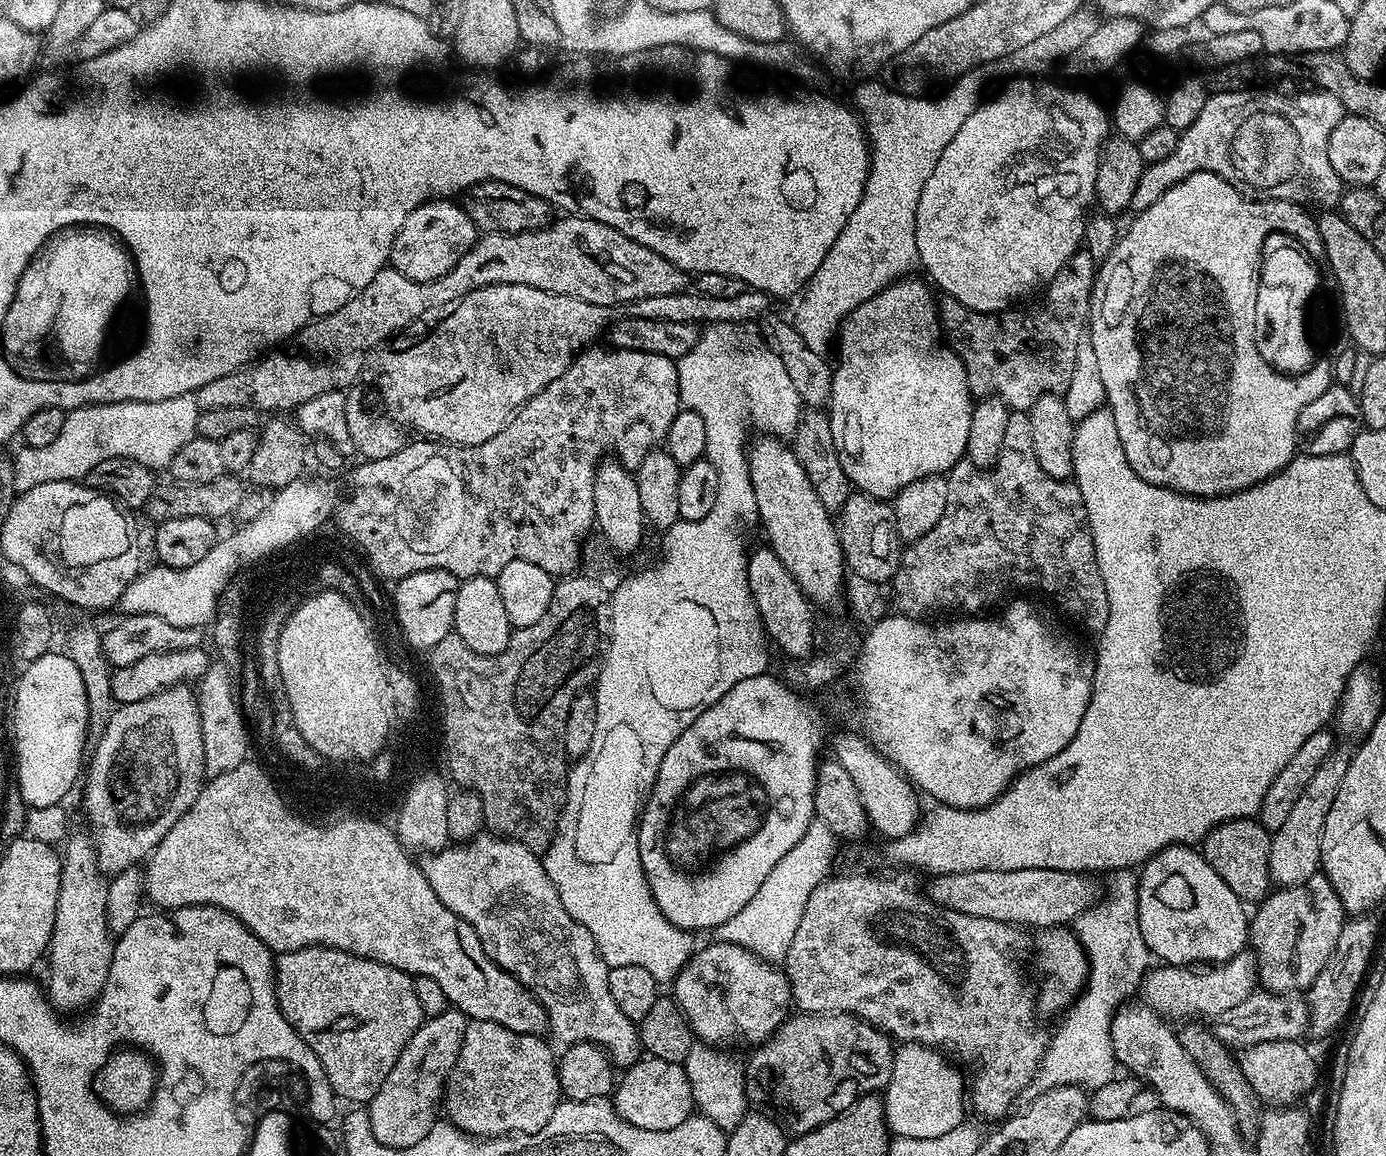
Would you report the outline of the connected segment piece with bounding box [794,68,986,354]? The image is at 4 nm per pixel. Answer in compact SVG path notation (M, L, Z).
M976 68L961 76L955 86L944 90L949 92L939 94L905 96L899 90L887 92L884 88L876 92L872 82L857 90L854 108L866 129L870 149L864 196L834 246L830 246L822 266L818 266L803 289L804 297L794 315L795 332L815 352L824 354L831 344L833 347L834 337L857 306L874 298L889 284L907 277L911 273L908 271L917 267L918 198L922 198L922 190L930 174L934 174L942 150L950 146L950 138L962 130L962 122L981 103L985 74L984 68Z

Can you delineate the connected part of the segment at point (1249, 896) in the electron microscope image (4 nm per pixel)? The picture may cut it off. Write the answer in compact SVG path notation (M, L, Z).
M1245 818L1243 820L1223 820L1208 831L1207 836L1202 841L1202 855L1205 860L1214 866L1214 874L1234 890L1234 894L1241 902L1259 902L1268 895L1270 891L1270 877L1268 875L1268 854L1272 837L1256 818Z

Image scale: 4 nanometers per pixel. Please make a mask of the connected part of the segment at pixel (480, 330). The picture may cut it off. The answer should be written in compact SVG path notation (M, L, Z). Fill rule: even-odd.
M495 284L494 286L486 286L466 294L447 310L428 318L433 318L433 320L425 319L423 322L413 324L411 328L407 329L406 335L400 338L405 338L405 340L397 339L395 341L395 343L397 342L396 348L390 349L389 352L381 351L379 353L379 356L381 355L380 373L376 376L376 392L380 395L380 409L376 412L376 420L368 420L368 407L372 404L370 397L364 396L361 400L352 400L350 404L350 415L348 417L349 434L355 451L359 455L362 454L361 457L364 460L384 460L390 454L405 448L413 438L431 438L437 442L455 444L457 446L481 444L490 438L494 438L494 434L498 434L498 430L502 430L507 426L508 419L522 405L530 398L534 398L534 394L538 394L543 388L550 386L550 382L554 382L554 378L558 378L568 369L577 353L589 347L595 341L592 339L604 327L605 331L617 319L618 313L616 312L617 309L615 307L606 304L582 302L582 298L574 298L566 294L554 294L546 290L538 290L534 286L522 286L521 284Z

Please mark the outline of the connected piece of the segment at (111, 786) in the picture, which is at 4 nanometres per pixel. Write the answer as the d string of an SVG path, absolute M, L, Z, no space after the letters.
M169 686L142 702L113 707L111 716L102 725L104 733L96 749L93 752L91 749L83 781L84 812L92 827L90 839L96 850L96 861L103 869L112 868L113 873L118 873L147 861L170 826L174 826L180 815L195 802L206 783L197 693L184 687L188 686Z

